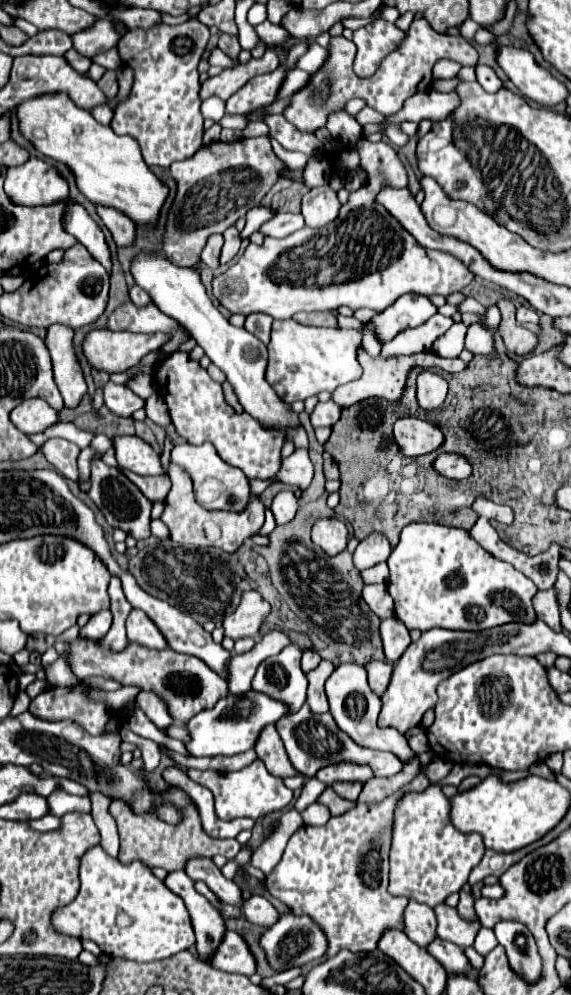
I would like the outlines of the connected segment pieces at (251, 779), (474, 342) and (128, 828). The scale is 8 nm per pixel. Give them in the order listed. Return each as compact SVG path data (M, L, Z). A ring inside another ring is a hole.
M254 760L250 766L238 770L238 772L214 772L214 770L188 770L188 776L210 788L214 794L214 802L216 802L216 816L220 820L232 820L238 816L248 816L252 820L256 820L258 816L266 816L270 812L282 810L290 804L292 800L292 790L284 786L282 778L272 776L262 760Z
M472 324L468 328L468 332L466 332L466 344L464 344L464 348L468 348L474 354L488 356L488 354L496 352L496 342L494 342L494 336L492 336L490 330L482 328L480 324Z
M170 786L168 790L156 792L156 800L160 802L168 802L174 804L176 808L180 808L182 812L182 820L174 826L174 824L166 824L164 820L158 818L156 808L144 812L144 814L136 814L132 810L132 804L118 798L110 804L110 814L116 818L118 824L118 832L120 832L120 854L118 860L122 860L124 864L132 862L132 860L142 860L148 866L156 868L166 868L168 872L176 872L176 870L184 870L186 862L192 858L212 858L216 854L226 856L228 860L234 858L240 850L240 842L238 840L212 840L210 836L206 836L202 832L202 828L198 826L198 810L194 806L194 802L190 800L190 796L178 788L178 786Z

